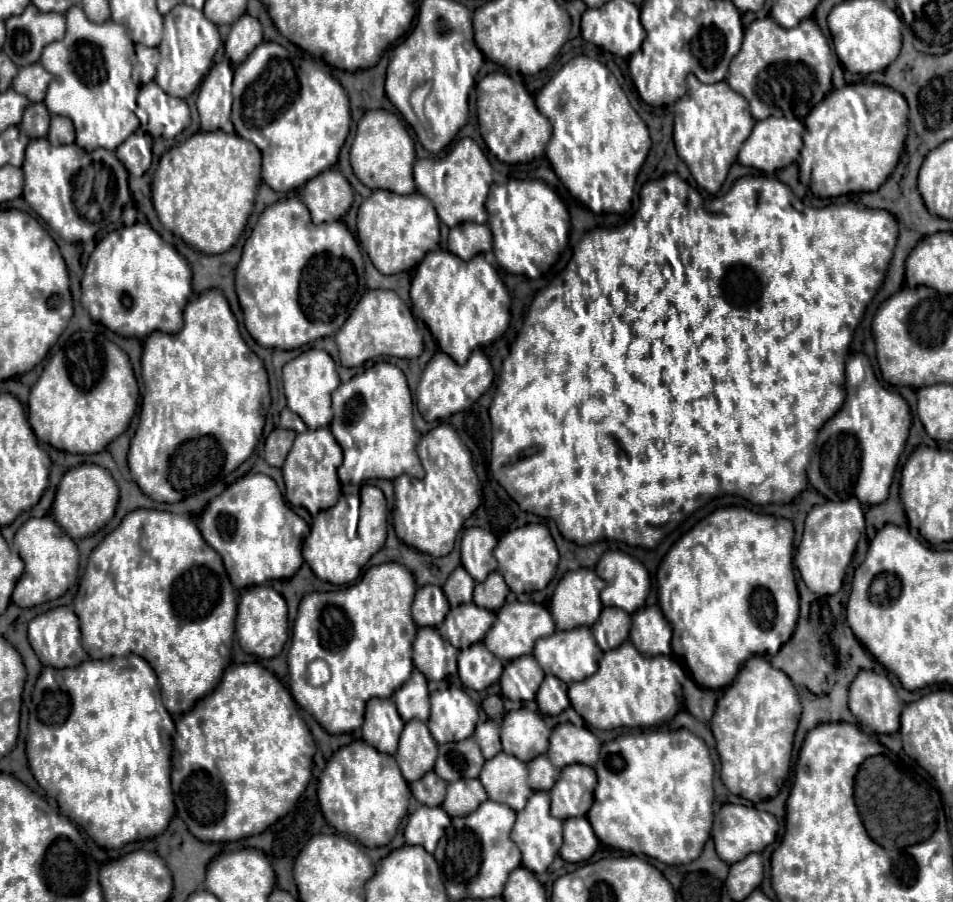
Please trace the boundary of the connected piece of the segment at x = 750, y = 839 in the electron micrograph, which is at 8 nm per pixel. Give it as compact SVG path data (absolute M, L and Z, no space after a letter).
M724 805L715 814L712 827L712 840L716 853L722 861L732 865L734 861L740 861L748 853L760 853L764 847L768 847L775 841L779 825L776 818L764 811L756 809L752 805Z

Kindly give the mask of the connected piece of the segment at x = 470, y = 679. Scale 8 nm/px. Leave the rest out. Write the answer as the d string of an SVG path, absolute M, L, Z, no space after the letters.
M482 643L470 645L458 655L458 675L464 687L482 691L502 675L502 661L494 657Z

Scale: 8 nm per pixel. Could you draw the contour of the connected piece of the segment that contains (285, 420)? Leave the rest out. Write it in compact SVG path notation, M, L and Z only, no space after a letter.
M288 407L282 409L282 413L280 413L280 427L282 429L292 429L296 433L304 433L308 429L306 423L296 413L292 413Z

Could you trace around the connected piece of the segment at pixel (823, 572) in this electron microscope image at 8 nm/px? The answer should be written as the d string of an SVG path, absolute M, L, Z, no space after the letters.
M856 497L846 501L826 501L822 505L814 505L806 517L804 537L796 549L794 563L808 585L816 595L832 595L842 587L842 579L846 575L846 567L852 561L856 551L856 543L864 531L864 511Z

